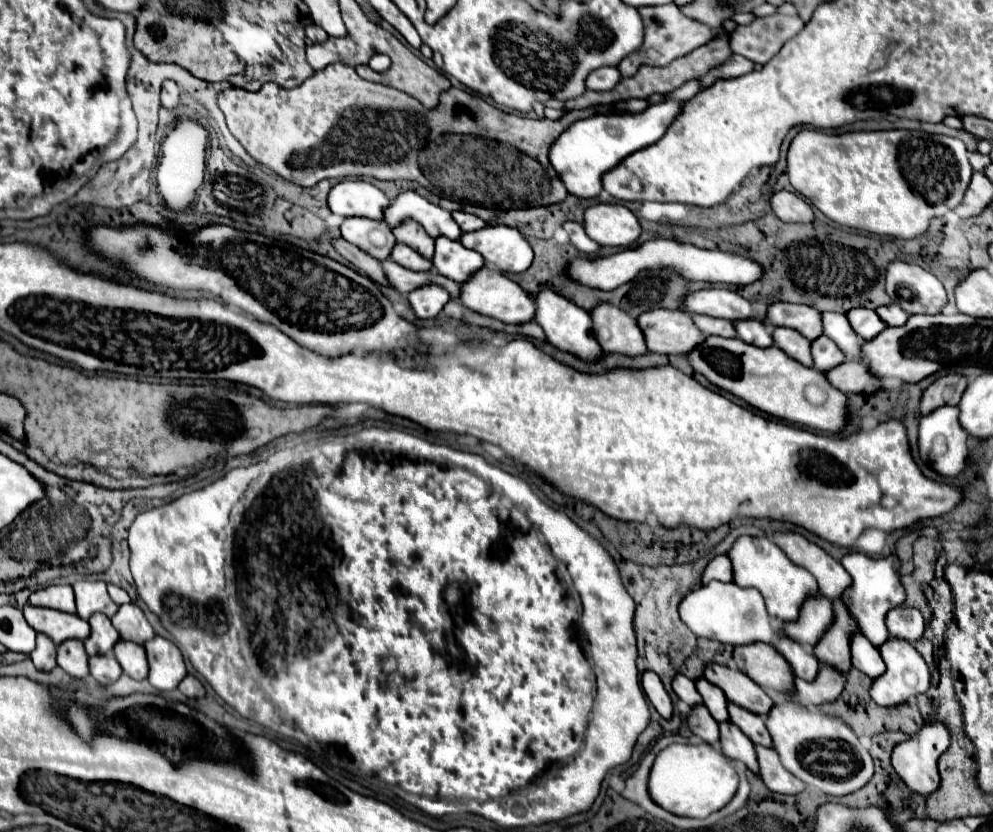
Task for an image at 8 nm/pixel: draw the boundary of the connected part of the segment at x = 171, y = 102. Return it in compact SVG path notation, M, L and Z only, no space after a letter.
M165 81L163 83L163 91L161 91L161 103L167 109L175 109L179 101L179 87L175 81Z

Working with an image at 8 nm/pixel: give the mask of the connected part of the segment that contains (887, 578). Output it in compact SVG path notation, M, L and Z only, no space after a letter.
M849 553L843 557L843 567L847 569L847 573L851 575L853 583L851 587L843 593L843 601L847 603L851 615L859 621L859 627L861 627L861 633L875 645L875 647L881 647L881 643L885 639L889 639L889 633L887 633L887 627L885 627L885 613L893 607L899 607L903 601L905 601L905 589L899 581L899 575L897 575L897 569L895 569L895 561L897 561L897 555L891 553L889 557L885 557L883 561L871 561L867 555L863 553Z

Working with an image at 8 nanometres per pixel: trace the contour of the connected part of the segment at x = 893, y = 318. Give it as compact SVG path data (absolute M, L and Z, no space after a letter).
M887 305L887 307L879 307L877 315L891 327L901 327L903 323L907 323L909 315L899 307L899 305Z

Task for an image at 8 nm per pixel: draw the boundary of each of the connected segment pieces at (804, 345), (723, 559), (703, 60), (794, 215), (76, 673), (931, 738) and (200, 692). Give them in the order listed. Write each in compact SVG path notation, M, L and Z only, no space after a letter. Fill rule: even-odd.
M775 327L773 341L775 341L775 347L785 351L795 361L803 363L805 367L813 367L811 341L807 341L799 331L793 331L793 329L787 329L787 327Z
M719 555L707 565L703 573L703 585L707 585L709 581L723 581L723 583L733 581L733 565L727 555Z
M719 35L717 39L713 39L711 43L707 43L705 47L699 47L695 51L691 51L689 55L685 57L679 57L675 59L675 63L671 63L669 67L641 67L637 71L635 77L631 79L621 79L613 91L605 91L605 93L597 93L597 91L585 91L583 95L579 95L577 99L573 101L567 101L563 105L565 111L569 109L585 109L585 107L595 107L595 105L615 105L619 101L627 101L627 99L647 99L651 97L653 93L671 93L675 89L679 89L683 83L687 83L689 79L699 79L703 75L707 75L709 69L713 69L715 65L721 65L723 61L727 61L731 57L731 49L727 45L727 37L725 35Z
M779 191L771 197L771 209L783 223L811 223L813 211L805 199L795 193Z
M67 639L57 647L57 665L65 669L73 677L85 677L89 675L87 665L87 653L79 639Z
M929 721L929 723L925 723L919 729L919 733L915 733L915 737L911 737L911 739L907 739L907 741L903 741L903 743L899 743L895 747L895 751L893 751L893 765L895 765L897 775L915 793L929 795L931 791L937 789L937 781L939 781L937 761L947 751L949 745L951 745L951 733L949 733L949 727L943 721Z
M187 675L181 683L179 683L179 691L189 697L189 699L199 699L205 695L205 687L201 685L199 679L195 679L193 675Z

